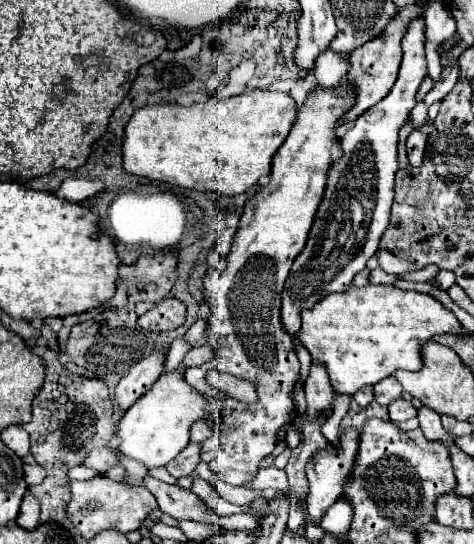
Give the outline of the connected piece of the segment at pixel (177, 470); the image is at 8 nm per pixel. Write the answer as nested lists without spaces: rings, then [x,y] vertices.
[[[189,442],[189,446],[187,446],[183,452],[179,452],[179,456],[175,456],[175,458],[167,464],[169,474],[175,476],[175,478],[191,476],[193,470],[195,470],[195,466],[201,462],[199,454],[201,454],[201,444]]]

